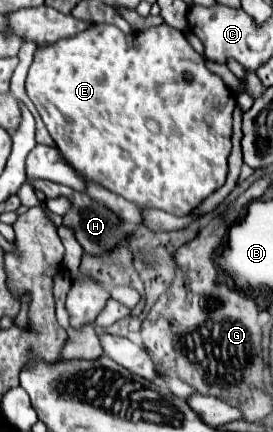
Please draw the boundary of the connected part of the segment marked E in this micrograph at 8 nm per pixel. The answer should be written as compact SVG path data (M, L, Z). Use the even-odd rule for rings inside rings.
M95 24L89 30L85 30L83 34L77 34L73 38L65 38L65 40L59 40L55 44L49 44L49 46L37 46L35 56L33 56L33 64L31 64L27 80L25 80L25 88L27 88L27 96L35 104L41 120L45 122L51 138L55 140L57 148L67 158L67 162L75 170L83 172L85 178L89 178L89 180L105 186L107 190L139 204L141 208L159 208L159 210L165 210L165 212L175 214L175 216L185 216L185 214L193 212L209 194L213 194L217 188L221 188L225 184L227 158L229 158L229 152L231 152L235 96L217 74L213 74L205 68L205 60L189 46L183 32L179 32L179 30L175 30L167 24L149 28L141 34L139 32L123 34L115 26ZM185 72L193 74L191 82L185 82L185 78L183 78Z

